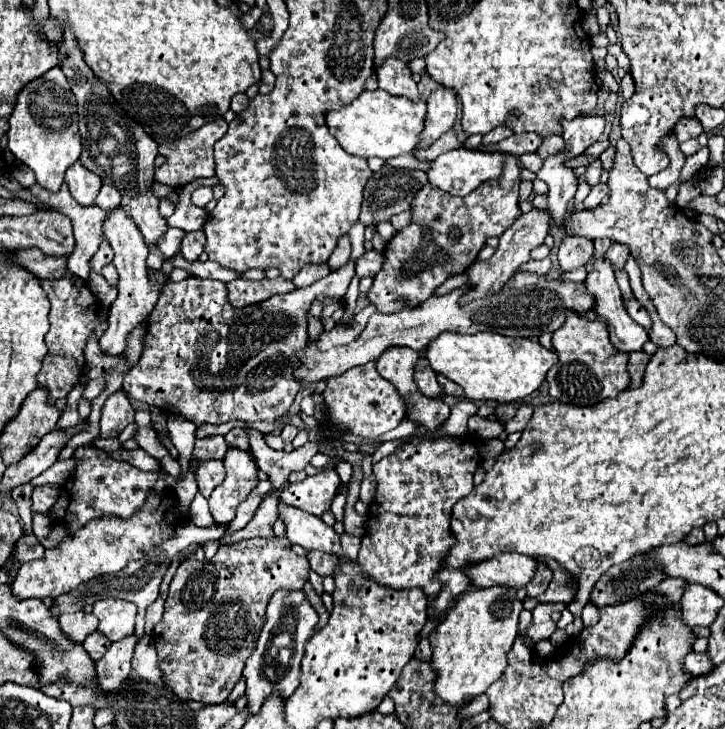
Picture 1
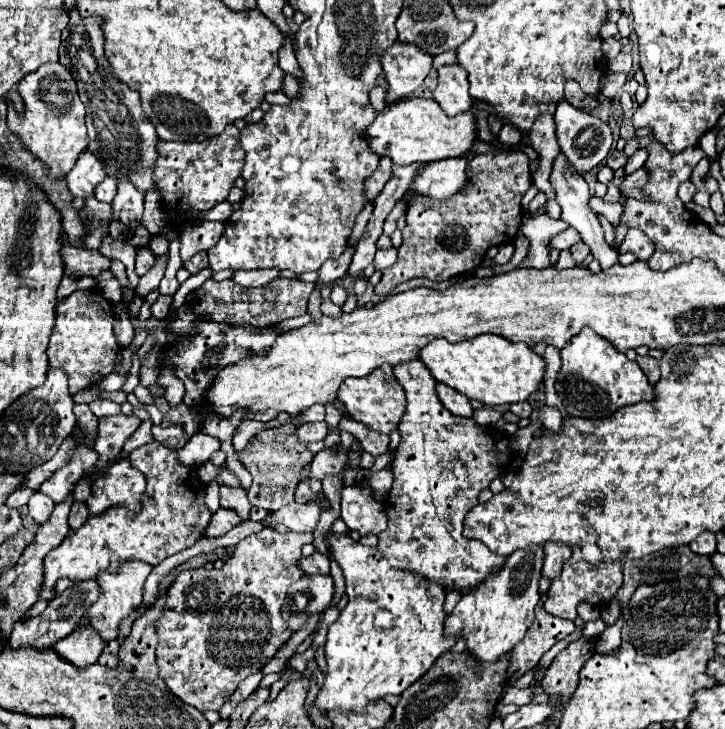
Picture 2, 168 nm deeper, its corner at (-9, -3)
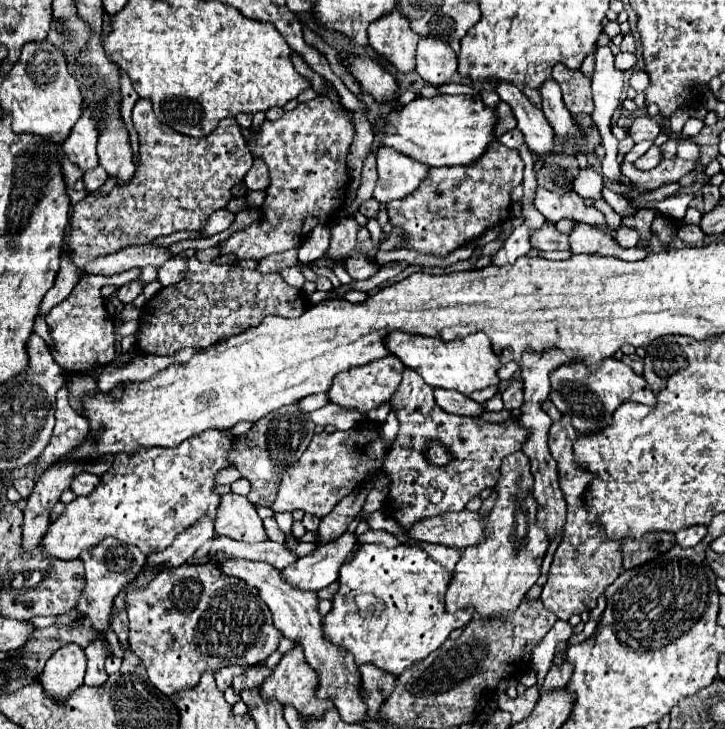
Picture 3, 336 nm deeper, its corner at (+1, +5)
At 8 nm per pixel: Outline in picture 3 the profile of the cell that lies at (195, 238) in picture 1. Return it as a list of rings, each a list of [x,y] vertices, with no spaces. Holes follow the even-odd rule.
[[[182,252],[178,258],[174,258],[172,262],[168,260],[160,270],[158,270],[158,282],[162,286],[172,286],[172,284],[178,284],[180,278],[184,276],[186,272],[186,264],[188,264],[188,258],[186,258],[186,252]]]

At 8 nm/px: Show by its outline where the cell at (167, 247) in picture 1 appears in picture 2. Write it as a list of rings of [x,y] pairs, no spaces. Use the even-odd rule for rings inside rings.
[[[168,252],[160,254],[160,256],[154,256],[154,258],[156,258],[154,266],[140,278],[140,282],[136,286],[136,294],[138,296],[146,296],[154,288],[158,288],[160,280],[164,278],[164,272],[166,272],[166,266],[168,266]]]

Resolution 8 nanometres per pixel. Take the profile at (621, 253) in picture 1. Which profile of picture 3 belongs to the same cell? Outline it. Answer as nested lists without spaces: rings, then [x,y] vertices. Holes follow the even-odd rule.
[[[638,210],[636,216],[632,216],[632,218],[624,218],[622,224],[626,224],[628,228],[638,230],[642,242],[646,242],[646,240],[652,238],[652,230],[650,230],[650,226],[652,226],[654,216],[656,216],[654,210]]]

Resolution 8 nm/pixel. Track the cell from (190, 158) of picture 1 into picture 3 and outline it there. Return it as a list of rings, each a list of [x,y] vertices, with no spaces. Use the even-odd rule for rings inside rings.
[[[140,98],[132,110],[132,122],[140,140],[140,160],[136,164],[136,172],[130,184],[126,184],[126,188],[114,186],[108,196],[92,192],[72,208],[72,220],[66,232],[68,242],[64,250],[68,250],[70,262],[82,272],[82,276],[86,274],[86,264],[98,256],[108,256],[110,252],[118,252],[128,246],[146,244],[152,242],[152,238],[156,236],[168,236],[176,230],[202,230],[212,212],[226,208],[226,204],[232,198],[232,188],[244,180],[254,160],[242,136],[242,130],[234,118],[222,120],[216,132],[212,132],[206,138],[190,138],[158,122],[150,100]]]

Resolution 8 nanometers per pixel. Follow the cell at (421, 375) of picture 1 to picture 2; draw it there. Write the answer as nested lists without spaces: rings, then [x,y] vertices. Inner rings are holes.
[[[436,384],[436,392],[438,392],[438,398],[440,402],[456,416],[466,416],[470,418],[472,416],[472,406],[470,406],[470,400],[466,396],[462,396],[460,392],[456,392],[454,388],[448,388],[446,384]]]

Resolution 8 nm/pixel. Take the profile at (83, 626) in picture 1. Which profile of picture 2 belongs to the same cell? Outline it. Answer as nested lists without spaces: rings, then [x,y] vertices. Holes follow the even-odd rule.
[[[84,624],[78,626],[74,632],[70,632],[68,636],[64,636],[64,640],[58,640],[54,644],[54,650],[76,666],[86,666],[96,662],[102,648],[104,648],[104,640],[100,640],[96,632],[88,632]]]

